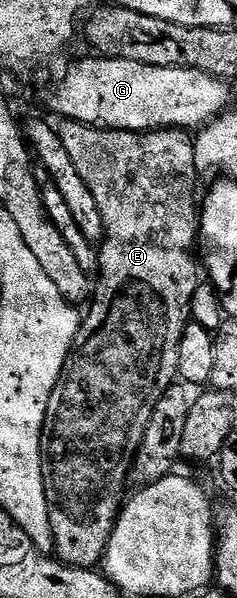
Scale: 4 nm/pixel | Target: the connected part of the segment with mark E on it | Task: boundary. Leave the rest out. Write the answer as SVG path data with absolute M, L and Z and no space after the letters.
M62 120L56 126L59 139L63 139L63 147L67 147L67 155L71 155L71 163L75 163L75 171L83 175L83 183L95 195L95 203L99 203L99 215L103 215L105 240L100 242L97 255L99 276L96 278L97 290L92 290L93 306L81 318L81 326L77 338L73 340L73 349L69 353L67 363L61 372L59 383L49 400L45 426L41 432L41 462L45 468L45 490L49 500L51 515L51 531L56 556L66 565L76 565L79 569L92 569L100 566L105 559L105 552L117 519L123 508L125 480L130 480L133 462L137 460L137 452L143 443L143 435L151 423L151 415L169 390L170 385L178 380L179 345L183 339L186 325L191 321L193 300L199 284L199 257L193 254L193 248L199 245L199 193L197 197L197 180L199 174L195 167L194 138L183 129L151 129L148 133L132 133L126 129L95 129L91 125L80 125L77 121Z

